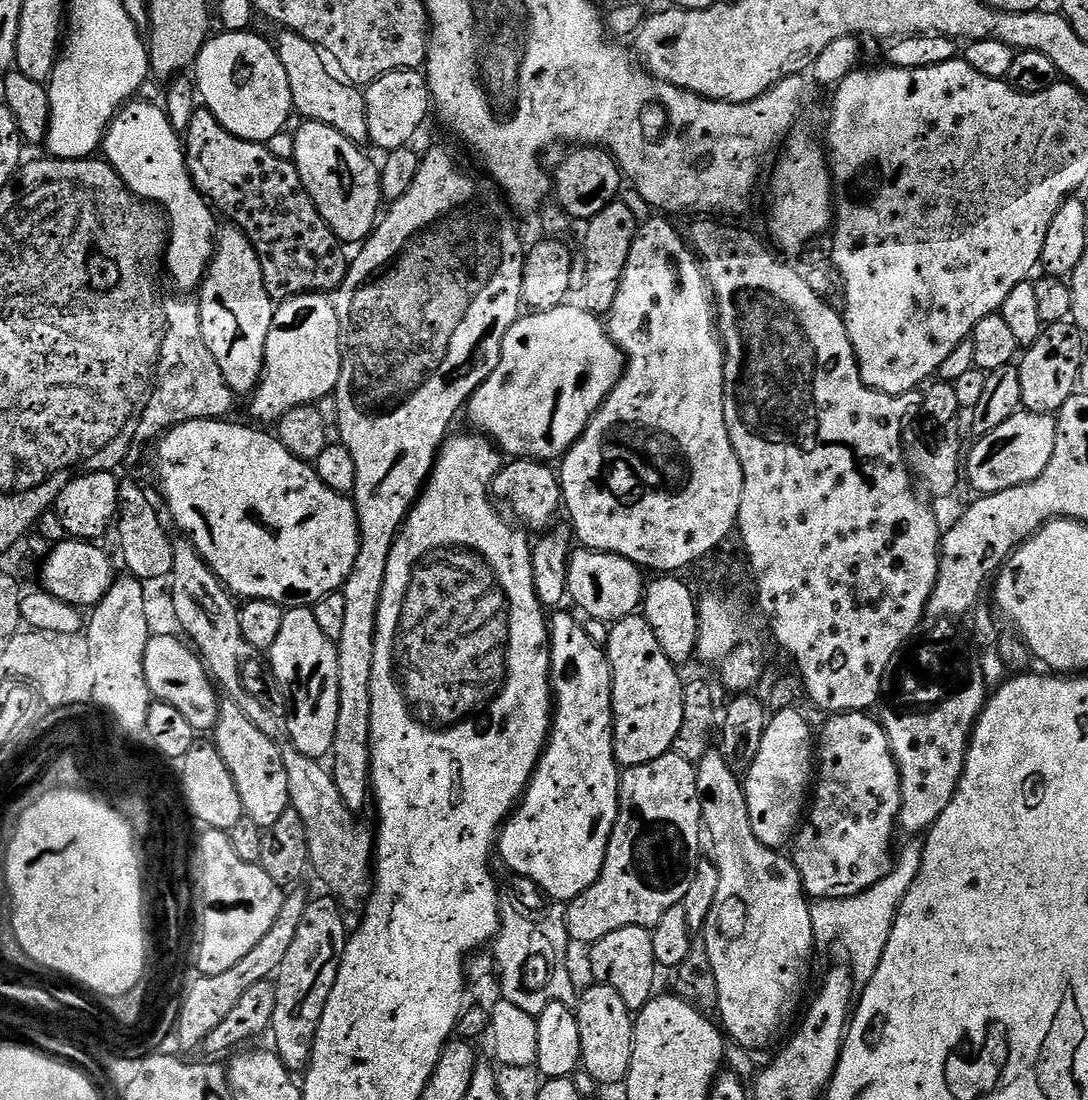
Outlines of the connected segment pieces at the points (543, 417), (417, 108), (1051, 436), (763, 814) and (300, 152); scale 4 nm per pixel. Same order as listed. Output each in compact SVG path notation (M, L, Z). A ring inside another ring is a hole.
M565 302L560 307L551 308L545 312L532 312L531 314L521 315L519 320L515 320L512 323L510 330L506 334L506 338L502 342L502 352L498 366L492 371L490 378L486 378L486 382L482 382L478 386L476 393L468 399L466 416L468 412L469 422L476 427L473 429L491 440L493 445L505 457L517 460L539 460L541 462L559 461L564 453L572 449L574 442L578 442L578 438L586 430L586 426L592 421L596 411L603 406L608 395L614 390L614 386L620 381L620 375L624 372L626 363L625 357L622 355L620 349L616 347L611 336L608 335L601 317L597 313L589 312L587 307L579 307L575 308L572 302Z
M419 71L391 72L367 85L364 92L364 109L368 139L374 145L385 148L385 153L411 145L416 131L430 116L430 93L425 77Z
M1021 410L1002 426L975 441L972 453L966 456L966 480L972 483L973 493L987 494L1010 490L1014 486L1033 484L1050 466L1056 441L1057 417L1039 416L1036 412Z
M784 708L780 713L777 714L776 717L769 719L767 723L764 725L764 733L762 734L762 738L759 740L760 745L758 746L758 754L757 757L754 758L753 764L750 766L748 770L748 775L743 777L743 790L746 794L746 806L748 807L748 813L750 814L750 826L754 830L754 838L758 838L758 842L762 842L762 846L764 848L775 848L777 850L783 849L783 844L787 845L789 841L795 837L798 829L802 824L802 817L806 812L806 801L810 796L810 785L814 780L814 728L812 732L812 728L810 725L804 721L804 716L800 712L795 712L792 708Z
M304 122L301 125L296 132L296 145L292 148L296 156L292 156L303 191L337 241L344 243L345 240L348 244L359 245L371 236L378 223L382 205L380 173L372 176L372 172L364 172L364 168L348 172L348 164L344 164L344 172L336 172L336 176L332 176L332 164L336 164L336 156L352 156L352 148L348 148L344 140L336 140L336 136L332 136L333 128L325 124Z

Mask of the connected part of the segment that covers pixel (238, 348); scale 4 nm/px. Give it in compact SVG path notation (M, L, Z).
M228 226L218 236L215 245L215 255L208 266L207 273L198 288L198 299L201 306L201 330L202 338L206 346L213 354L213 361L218 370L228 372L228 368L240 368L244 376L254 376L258 380L264 369L264 347L266 346L266 334L270 334L270 326L274 309L274 301L269 298L264 289L263 274L260 270L260 262L248 239L237 227Z

